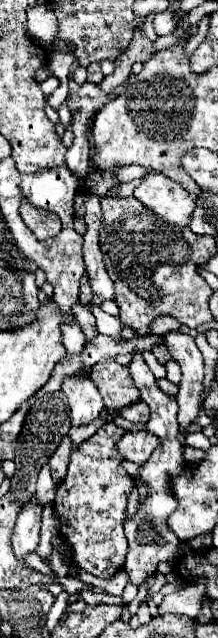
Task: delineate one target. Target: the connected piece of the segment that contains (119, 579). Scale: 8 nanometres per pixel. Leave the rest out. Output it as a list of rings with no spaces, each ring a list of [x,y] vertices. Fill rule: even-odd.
[[[122,568],[122,570],[112,578],[112,580],[108,580],[108,582],[104,582],[104,580],[94,582],[94,586],[104,588],[104,590],[106,590],[108,594],[112,594],[112,596],[122,596],[126,584],[128,584],[128,574],[124,572],[124,568]]]

